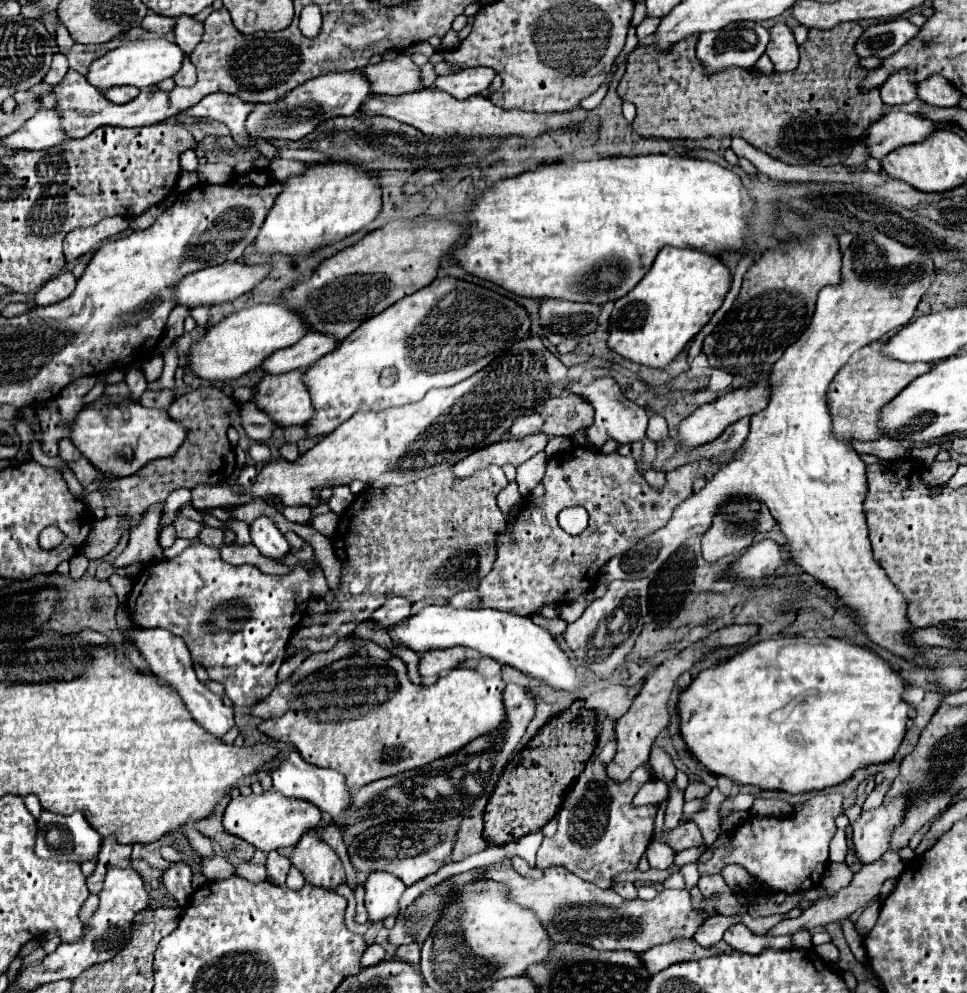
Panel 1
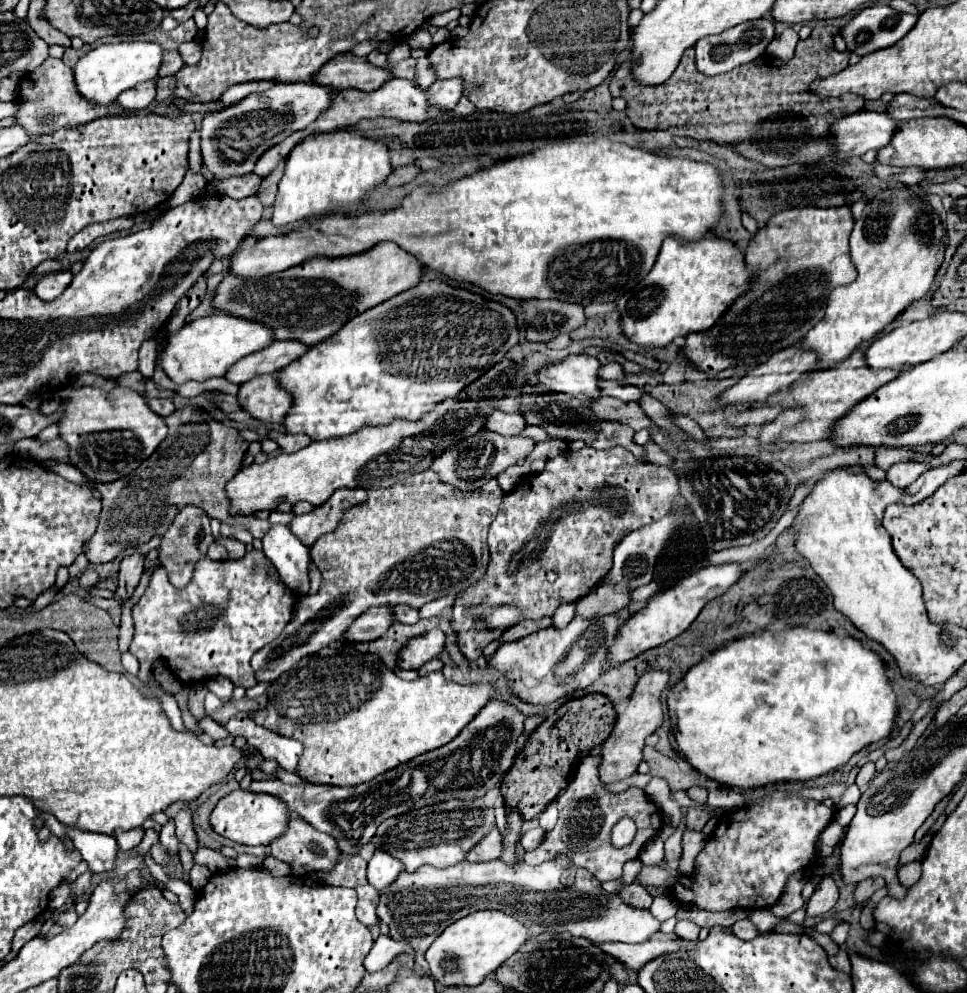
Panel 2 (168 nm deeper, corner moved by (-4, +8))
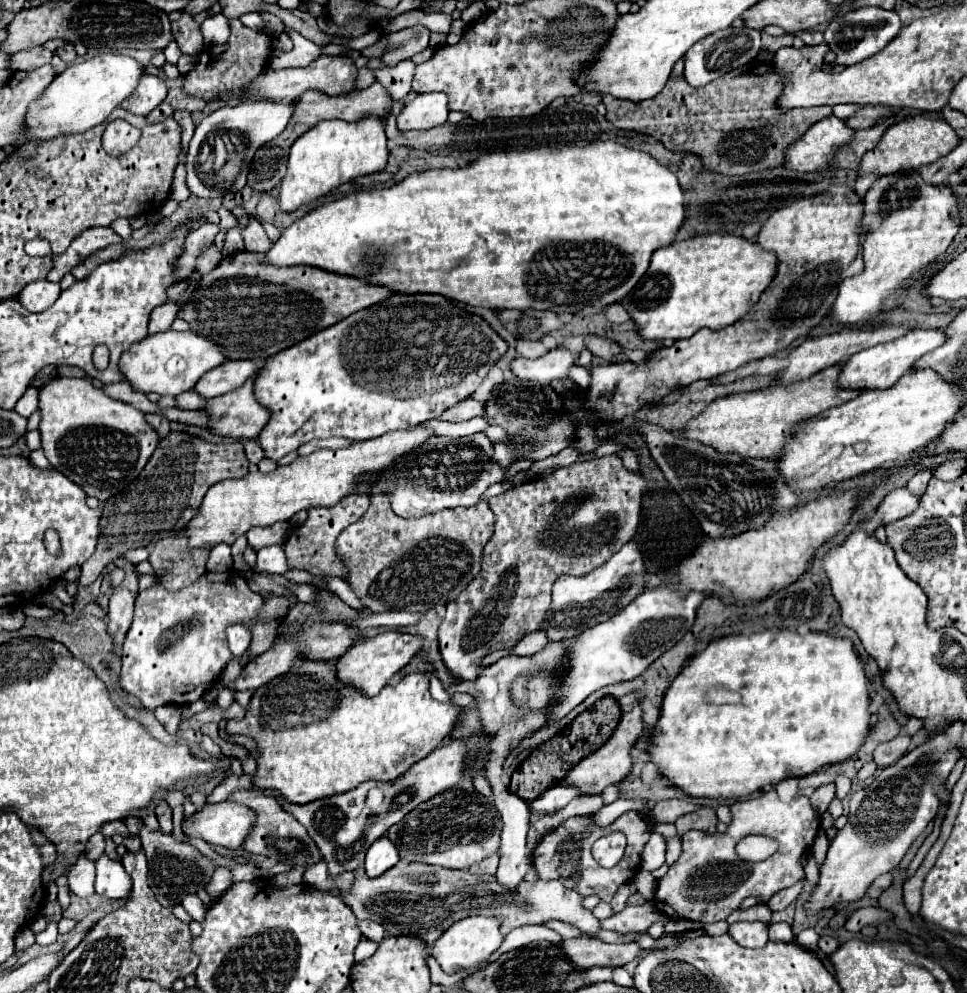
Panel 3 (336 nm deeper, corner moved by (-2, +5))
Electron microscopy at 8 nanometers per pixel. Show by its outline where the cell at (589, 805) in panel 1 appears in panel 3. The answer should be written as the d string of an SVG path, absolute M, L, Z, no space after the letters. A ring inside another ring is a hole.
M626 811L624 815L620 815L612 825L608 827L598 827L592 819L592 815L584 815L584 817L572 817L568 821L564 821L560 827L556 827L554 831L550 831L548 835L542 837L542 841L536 845L534 853L532 853L532 865L536 869L536 873L542 879L558 879L562 881L566 887L576 889L580 895L588 897L588 895L598 895L602 901L612 901L616 889L630 881L640 867L640 853L642 847L646 845L646 841L650 839L650 827L646 823L646 819L638 813L638 811ZM612 831L622 831L626 833L628 845L626 845L626 853L620 859L618 865L614 865L612 869L602 869L590 855L592 843L602 837L608 835Z

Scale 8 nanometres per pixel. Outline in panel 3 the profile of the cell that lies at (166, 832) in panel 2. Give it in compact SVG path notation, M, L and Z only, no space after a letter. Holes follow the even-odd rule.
M160 801L158 807L156 807L156 817L158 817L158 823L160 823L160 829L162 833L170 835L172 833L172 811L168 807L166 801Z

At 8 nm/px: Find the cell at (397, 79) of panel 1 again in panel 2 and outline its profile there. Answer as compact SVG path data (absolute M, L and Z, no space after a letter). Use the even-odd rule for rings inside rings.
M336 54L312 76L312 80L320 86L356 88L362 92L380 88L388 78L392 78L388 66L376 68L366 58L358 58L352 54Z

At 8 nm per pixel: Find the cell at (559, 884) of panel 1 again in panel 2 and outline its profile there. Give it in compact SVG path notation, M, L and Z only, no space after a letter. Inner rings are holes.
M558 858L556 862L544 862L530 866L520 862L520 866L504 866L500 860L470 864L460 862L452 868L432 868L420 866L414 872L402 870L388 888L380 890L378 918L390 926L390 936L394 940L408 942L416 952L416 964L427 974L430 969L424 952L430 944L456 920L478 912L478 910L500 910L508 916L518 918L526 924L530 934L542 932L570 932L572 936L588 938L590 942L646 942L654 932L658 932L660 922L650 914L650 910L636 910L622 902L616 894L606 894L596 878L586 870L576 870L568 866L568 858ZM562 872L574 872L574 886L562 884Z

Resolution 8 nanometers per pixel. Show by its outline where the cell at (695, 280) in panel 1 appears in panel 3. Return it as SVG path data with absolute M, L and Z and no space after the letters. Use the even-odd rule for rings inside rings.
M730 233L696 235L656 249L646 275L624 297L622 307L646 341L688 339L702 327L716 331L742 319L774 273L776 255L748 239Z

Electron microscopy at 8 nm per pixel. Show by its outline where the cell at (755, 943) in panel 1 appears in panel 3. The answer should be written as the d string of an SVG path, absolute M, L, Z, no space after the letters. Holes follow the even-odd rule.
M738 921L728 927L728 933L738 945L744 947L762 947L768 941L768 925L760 921Z

